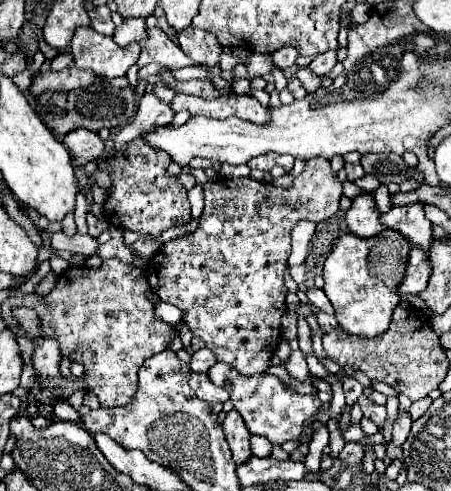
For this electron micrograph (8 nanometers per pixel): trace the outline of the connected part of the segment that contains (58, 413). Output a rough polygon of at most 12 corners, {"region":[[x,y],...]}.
{"region":[[67,401],[56,403],[53,411],[59,420],[79,424],[77,411]]}

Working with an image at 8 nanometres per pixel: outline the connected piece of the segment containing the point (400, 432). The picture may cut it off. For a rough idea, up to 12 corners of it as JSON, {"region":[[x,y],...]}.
{"region":[[399,411],[393,423],[393,443],[403,445],[409,429],[409,413]]}

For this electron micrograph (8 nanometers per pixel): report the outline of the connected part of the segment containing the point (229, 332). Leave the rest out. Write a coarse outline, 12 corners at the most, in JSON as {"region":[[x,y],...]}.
{"region":[[203,183],[199,227],[147,263],[161,301],[241,375],[281,343],[291,229],[343,187]]}

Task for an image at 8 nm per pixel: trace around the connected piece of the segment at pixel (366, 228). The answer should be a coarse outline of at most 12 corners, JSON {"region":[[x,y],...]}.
{"region":[[371,193],[353,197],[345,219],[357,237],[385,229]]}

